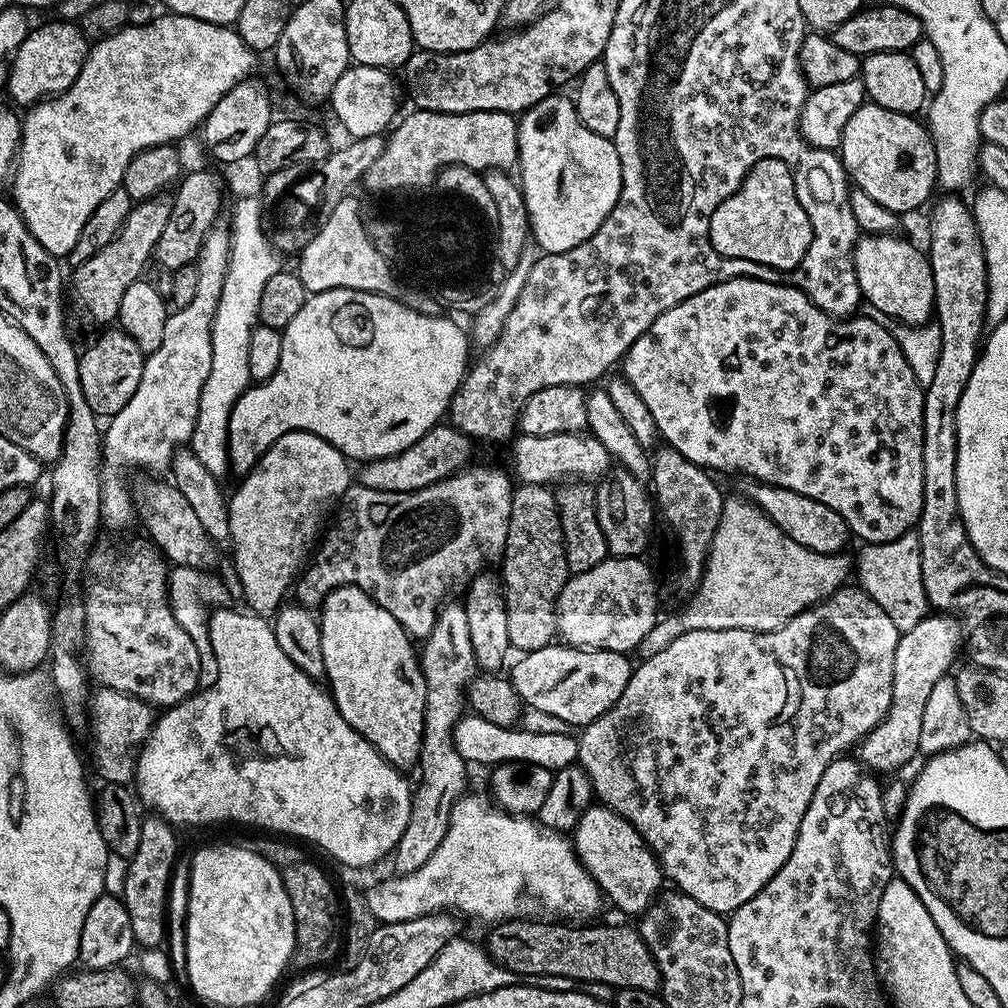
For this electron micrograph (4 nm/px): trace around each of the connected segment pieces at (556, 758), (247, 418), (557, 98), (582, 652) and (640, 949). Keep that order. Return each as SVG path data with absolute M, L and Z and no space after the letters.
M475 714L461 716L459 722L456 723L452 740L456 743L458 754L462 754L464 761L471 762L473 765L475 765L474 763L488 764L487 766L495 766L497 764L533 764L534 766L542 766L553 774L566 766L577 763L580 754L577 737L571 731L566 734L530 734L530 730L525 728L519 726L503 728L494 722L486 722L486 718Z
M326 290L325 292L313 292L309 295L308 301L298 310L298 315L290 326L286 326L282 331L282 358L278 361L278 370L269 380L253 383L234 402L230 410L230 422L228 423L228 462L231 471L237 472L237 477L243 478L248 475L248 471L258 463L262 454L274 446L278 438L282 438L291 432L309 432L318 438L334 445L341 454L348 457L352 462L363 462L365 460L377 460L387 456L396 456L406 446L414 446L422 434L429 432L445 419L448 407L452 405L454 394L460 388L460 381L464 379L464 373L470 367L468 360L468 348L470 349L470 336L464 332L452 320L447 320L447 315L427 316L420 314L416 310L408 309L401 300L394 296L379 296L373 292L359 292L358 290Z
M553 94L544 99L543 104L536 104L519 117L518 130L518 183L528 211L530 236L535 247L541 253L565 252L574 250L586 242L606 222L610 210L620 197L622 190L622 166L618 158L615 139L594 134L586 130L576 113L575 103L570 102L564 94Z
M560 642L523 653L519 659L510 679L521 701L529 708L562 718L569 726L583 726L606 714L622 698L634 667L625 653L607 652L605 648L573 648Z
M502 920L491 925L486 947L492 961L510 970L517 978L557 976L580 980L584 986L606 984L609 989L633 988L660 992L660 971L635 927L596 924L593 928L575 928L572 922L547 924L544 920Z

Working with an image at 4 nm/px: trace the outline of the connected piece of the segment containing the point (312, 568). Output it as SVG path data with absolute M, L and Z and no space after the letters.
M469 466L455 472L449 480L434 482L413 492L383 492L349 486L335 513L336 525L323 533L314 559L295 581L295 599L305 606L316 606L332 589L353 584L367 592L378 606L390 610L408 631L409 637L427 638L445 599L443 596L448 592L448 580L452 584L459 580L471 581L481 571L483 560L492 560L495 556L497 559L504 551L514 491L513 477L505 472L500 468Z

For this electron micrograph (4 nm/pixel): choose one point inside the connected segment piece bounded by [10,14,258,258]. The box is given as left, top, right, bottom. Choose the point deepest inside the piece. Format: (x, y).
(151, 84)

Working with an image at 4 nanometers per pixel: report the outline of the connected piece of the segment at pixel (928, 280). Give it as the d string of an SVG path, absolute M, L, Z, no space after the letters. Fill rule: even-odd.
M900 234L886 236L861 235L854 250L854 270L858 274L861 297L882 310L892 322L927 324L933 319L936 307L934 274L927 255L920 252Z

